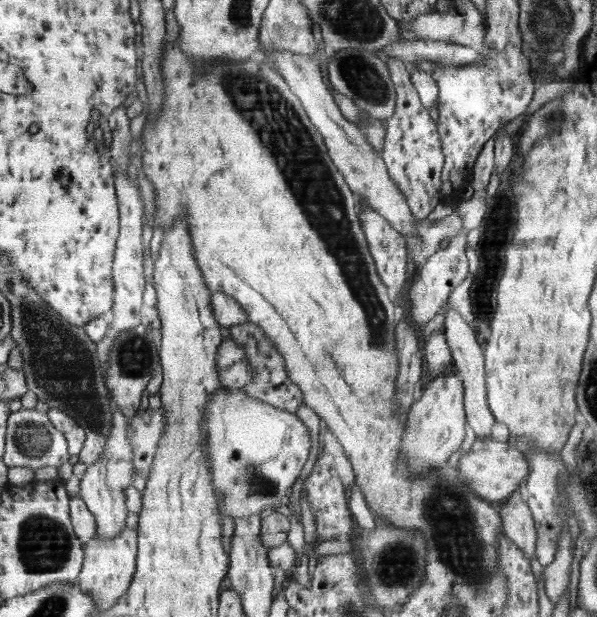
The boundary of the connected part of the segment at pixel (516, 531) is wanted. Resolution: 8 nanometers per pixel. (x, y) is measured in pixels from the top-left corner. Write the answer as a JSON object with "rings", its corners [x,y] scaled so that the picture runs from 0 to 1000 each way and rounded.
{"rings":[[[864,794],[851,810],[841,815],[838,831],[843,841],[846,867],[851,869],[884,904],[899,903],[899,874],[893,831]]]}

